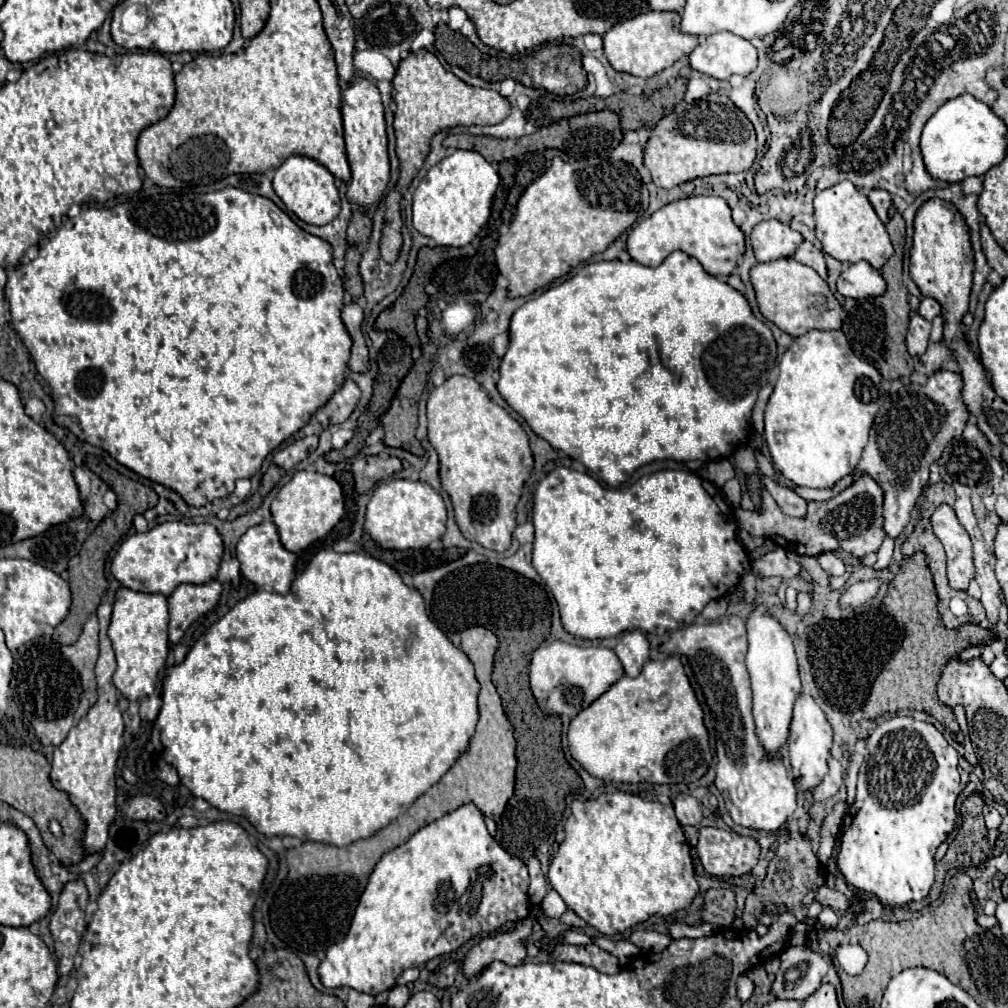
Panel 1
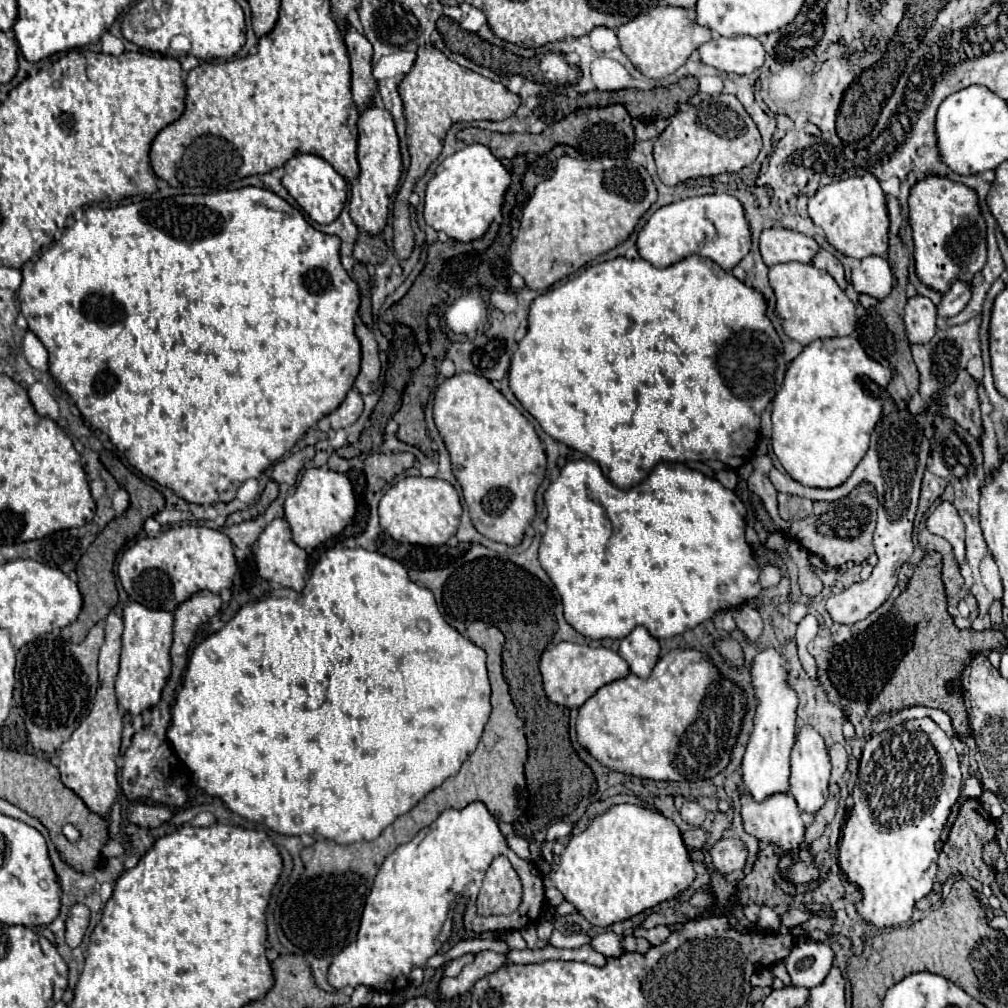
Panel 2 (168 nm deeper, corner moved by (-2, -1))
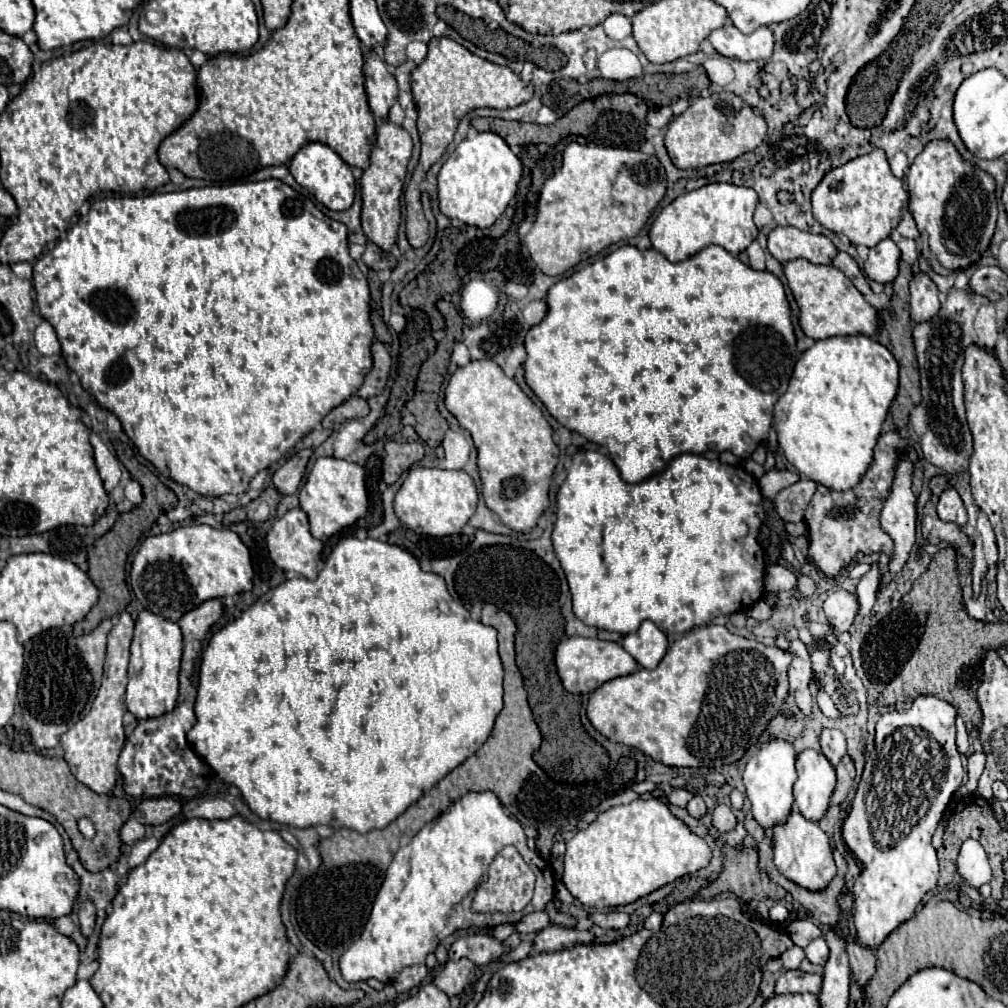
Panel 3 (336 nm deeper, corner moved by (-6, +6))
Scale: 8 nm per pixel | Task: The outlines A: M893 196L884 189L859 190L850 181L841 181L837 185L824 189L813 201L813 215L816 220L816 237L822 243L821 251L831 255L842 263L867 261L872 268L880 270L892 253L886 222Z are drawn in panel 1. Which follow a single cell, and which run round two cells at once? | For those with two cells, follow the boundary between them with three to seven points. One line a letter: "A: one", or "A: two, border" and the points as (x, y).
A: two, border (864, 191), (875, 214), (884, 224)

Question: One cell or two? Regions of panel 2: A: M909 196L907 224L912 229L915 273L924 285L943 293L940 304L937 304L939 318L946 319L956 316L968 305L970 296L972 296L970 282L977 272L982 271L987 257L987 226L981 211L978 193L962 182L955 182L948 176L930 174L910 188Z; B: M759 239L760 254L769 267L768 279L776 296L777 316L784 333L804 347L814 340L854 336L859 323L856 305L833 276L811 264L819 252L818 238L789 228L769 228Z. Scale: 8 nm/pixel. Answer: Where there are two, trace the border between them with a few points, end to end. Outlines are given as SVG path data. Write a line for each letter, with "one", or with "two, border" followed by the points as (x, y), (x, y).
A: two, border (969, 283), (958, 279), (943, 293)
B: two, border (810, 263), (785, 261), (775, 263), (769, 267)

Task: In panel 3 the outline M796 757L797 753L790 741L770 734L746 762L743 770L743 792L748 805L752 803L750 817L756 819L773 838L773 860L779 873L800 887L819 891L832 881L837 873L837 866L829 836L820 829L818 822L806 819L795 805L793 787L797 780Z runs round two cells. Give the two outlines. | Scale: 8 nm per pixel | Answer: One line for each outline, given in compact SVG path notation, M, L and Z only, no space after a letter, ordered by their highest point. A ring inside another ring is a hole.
M770 734L764 744L758 746L758 751L749 757L743 770L743 792L747 797L748 805L752 803L750 817L756 819L764 830L778 823L784 823L790 809L795 805L793 787L797 780L795 759L797 753L794 745L786 739Z
M794 805L786 821L770 827L768 831L773 838L776 869L793 883L812 891L825 889L837 873L831 840L818 825L818 822L806 819Z

